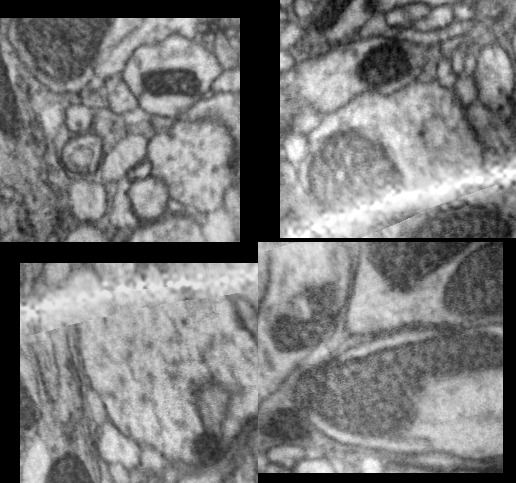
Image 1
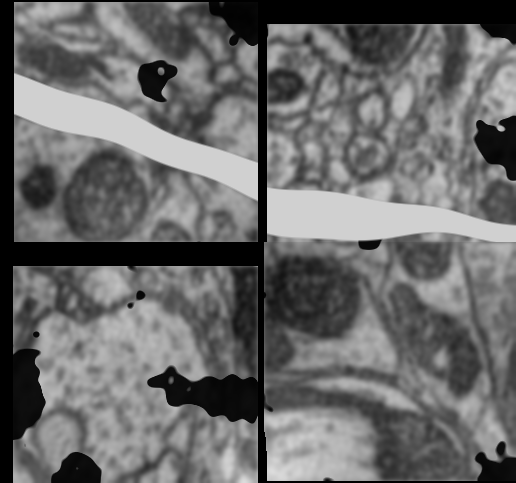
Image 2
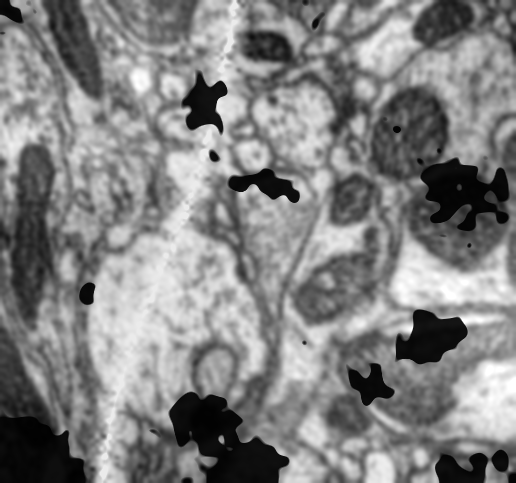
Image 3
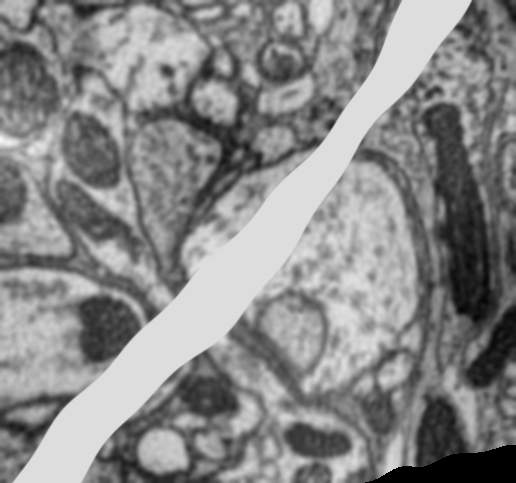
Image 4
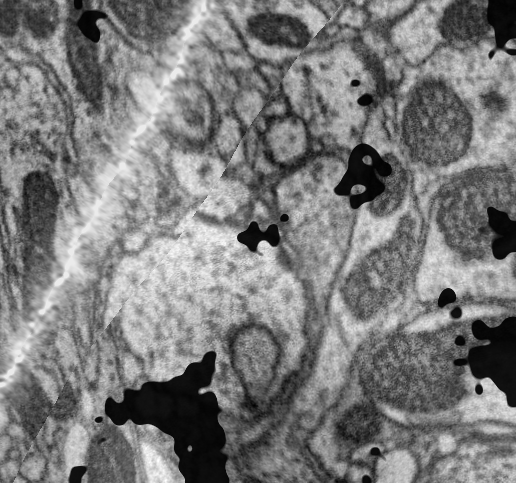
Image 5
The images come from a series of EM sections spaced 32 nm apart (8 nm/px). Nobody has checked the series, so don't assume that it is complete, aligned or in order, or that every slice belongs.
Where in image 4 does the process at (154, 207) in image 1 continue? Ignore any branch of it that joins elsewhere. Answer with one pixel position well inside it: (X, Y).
(211, 99)

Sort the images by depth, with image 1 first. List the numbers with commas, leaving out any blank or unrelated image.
1, 3, 5, 2, 4

